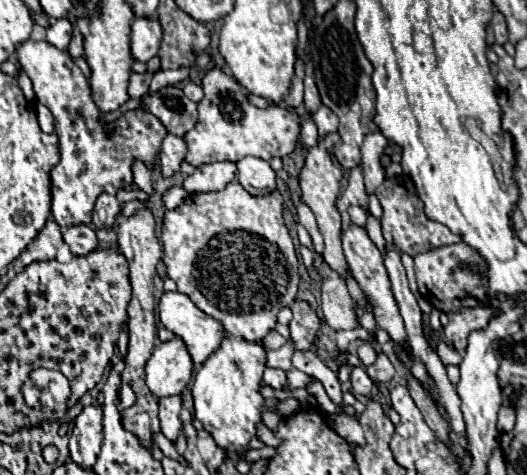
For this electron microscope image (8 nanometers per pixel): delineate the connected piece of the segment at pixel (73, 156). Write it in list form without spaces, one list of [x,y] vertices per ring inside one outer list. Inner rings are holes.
[[[25,40],[25,42],[21,42],[17,46],[17,60],[19,60],[23,72],[31,78],[37,100],[51,110],[51,114],[55,116],[55,122],[57,122],[61,160],[51,170],[51,200],[53,200],[51,212],[53,212],[53,218],[63,228],[69,228],[69,226],[75,226],[75,224],[91,224],[93,204],[95,204],[97,196],[101,192],[115,194],[119,188],[131,186],[133,184],[133,176],[131,176],[133,160],[139,158],[147,166],[151,166],[153,160],[155,160],[155,154],[161,148],[163,138],[167,136],[167,130],[163,128],[163,124],[153,114],[149,114],[145,110],[131,110],[123,118],[119,118],[117,122],[99,124],[101,112],[95,108],[95,104],[91,100],[91,90],[89,90],[87,78],[81,74],[79,66],[71,60],[71,56],[67,52],[55,48],[47,40]],[[107,126],[111,126],[115,134],[107,136],[105,134]]]

